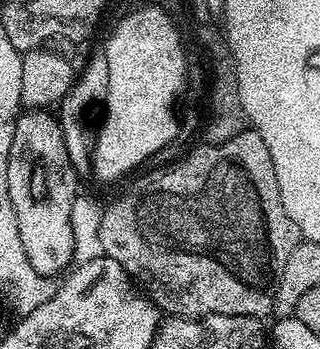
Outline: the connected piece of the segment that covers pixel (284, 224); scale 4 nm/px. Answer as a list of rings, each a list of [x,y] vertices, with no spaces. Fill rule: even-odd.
[[[247,129],[223,143],[201,146],[163,171],[140,176],[115,203],[105,204],[100,221],[102,255],[120,264],[167,316],[247,315],[262,319],[273,312],[284,265],[300,242],[298,230],[280,201],[276,169],[258,131]]]

